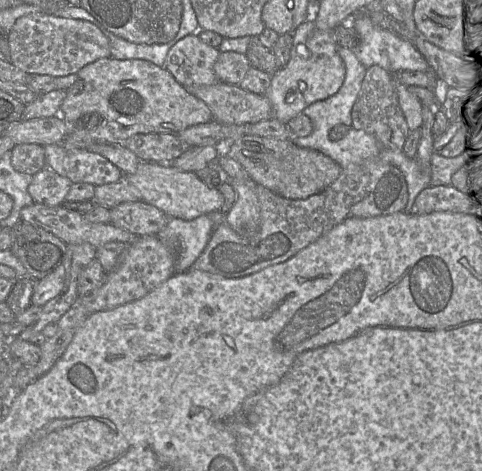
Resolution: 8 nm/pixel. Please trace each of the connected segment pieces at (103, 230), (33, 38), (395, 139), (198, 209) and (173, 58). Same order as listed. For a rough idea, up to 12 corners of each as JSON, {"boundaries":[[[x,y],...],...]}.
{"boundaries":[[[33,203],[21,220],[67,245],[131,243],[141,237],[92,223],[63,205]],[[31,13],[8,34],[10,62],[62,77],[110,57],[96,25]],[[366,68],[353,126],[387,150],[409,134],[393,74]],[[141,162],[124,178],[169,218],[223,213],[195,172]],[[197,33],[177,41],[165,68],[184,87],[218,82],[218,48]]]}

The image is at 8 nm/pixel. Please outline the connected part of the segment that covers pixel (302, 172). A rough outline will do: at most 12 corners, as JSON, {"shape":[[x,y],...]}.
{"shape":[[244,134],[227,154],[257,185],[301,200],[342,168],[291,139]]}

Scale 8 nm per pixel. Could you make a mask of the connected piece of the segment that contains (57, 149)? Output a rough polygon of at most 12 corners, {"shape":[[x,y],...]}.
{"shape":[[62,143],[44,146],[45,166],[72,183],[119,181],[104,156]]}

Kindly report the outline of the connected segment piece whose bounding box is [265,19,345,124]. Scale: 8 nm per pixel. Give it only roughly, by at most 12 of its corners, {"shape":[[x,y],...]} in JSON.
{"shape":[[307,19],[265,95],[288,124],[345,78],[334,30]]}

